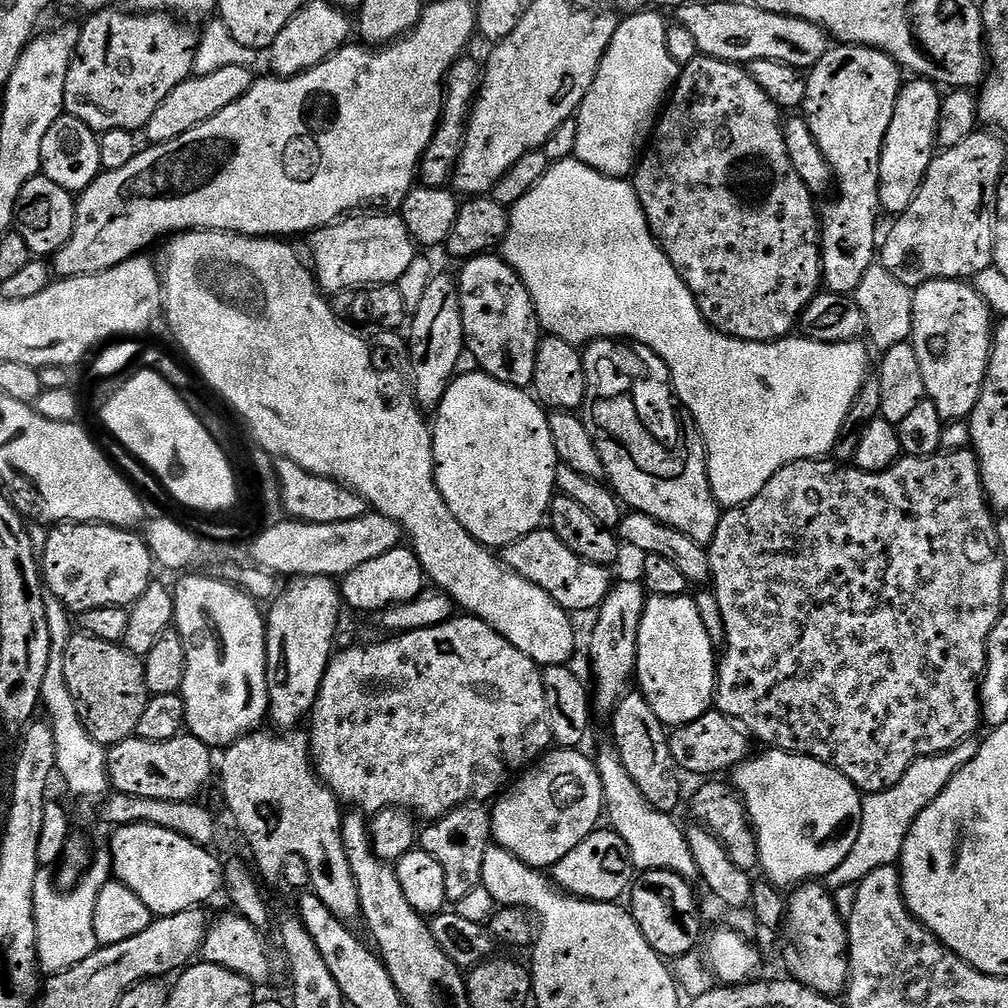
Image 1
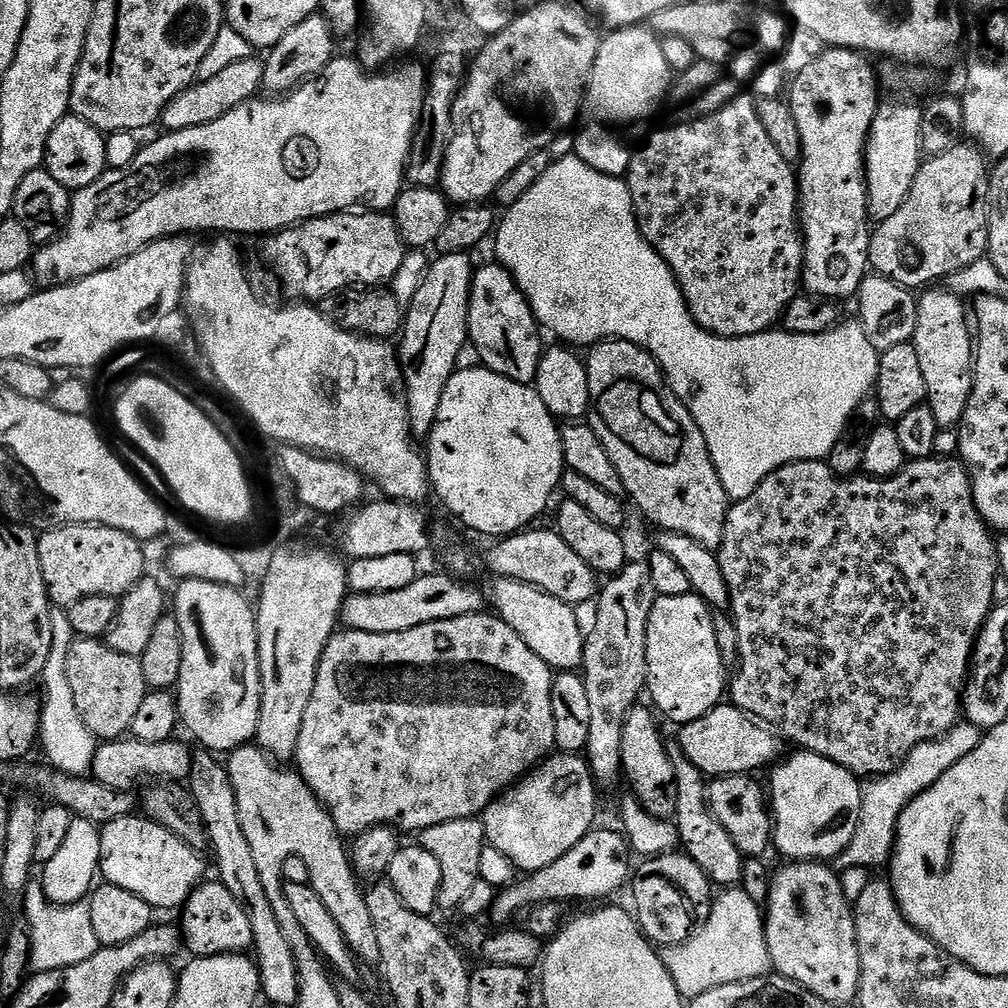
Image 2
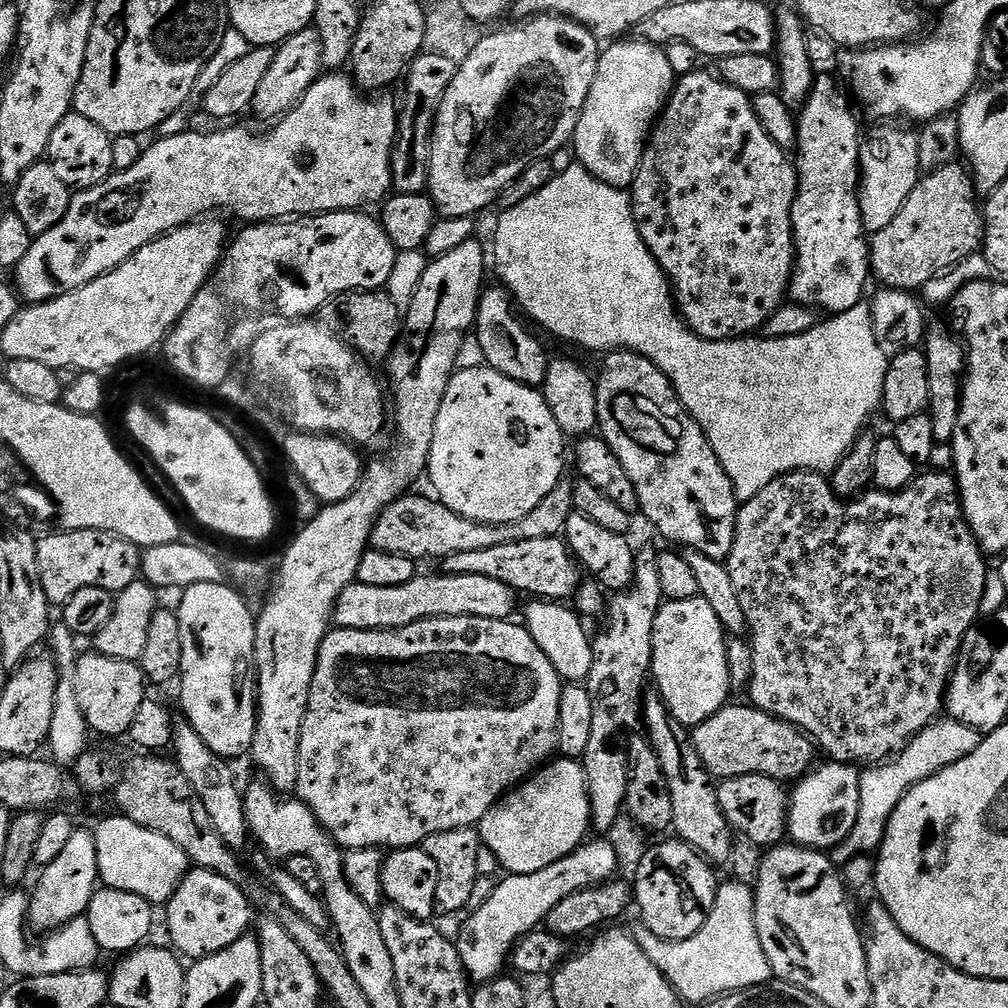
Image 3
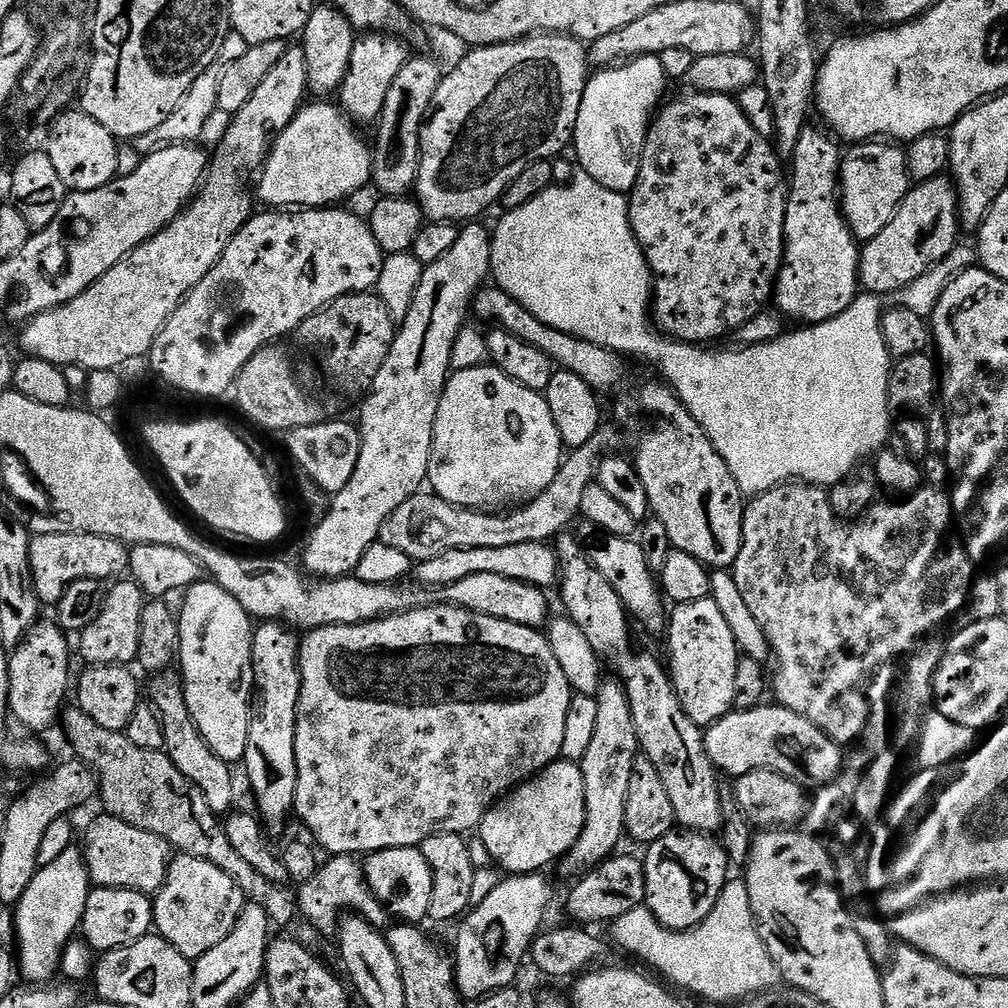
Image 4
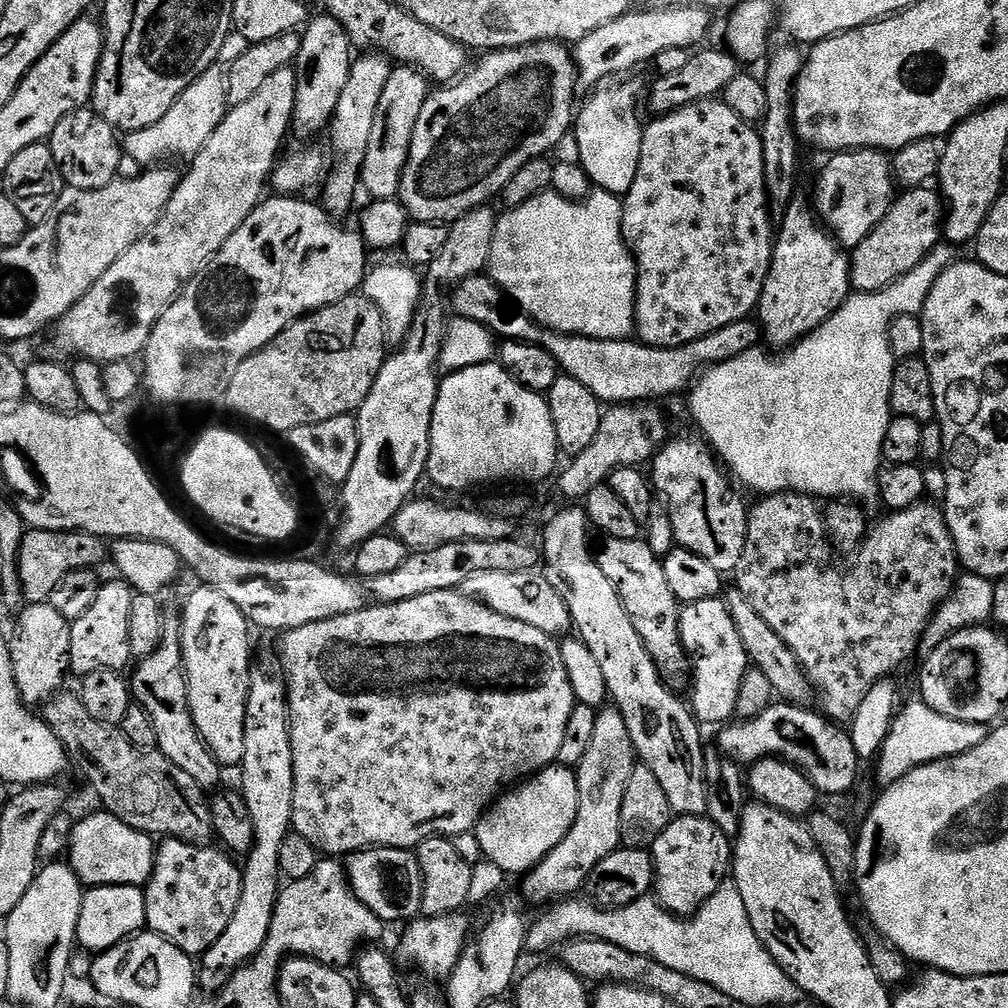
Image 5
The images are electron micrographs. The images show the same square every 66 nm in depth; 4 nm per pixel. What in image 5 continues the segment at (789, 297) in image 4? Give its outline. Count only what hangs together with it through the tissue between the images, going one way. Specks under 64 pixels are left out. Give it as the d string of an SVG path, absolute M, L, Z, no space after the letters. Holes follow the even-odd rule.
M803 198L793 200L779 221L772 245L772 265L760 295L758 323L763 339L769 340L776 350L791 348L830 319L852 291L849 253L837 244L809 201L807 204Z

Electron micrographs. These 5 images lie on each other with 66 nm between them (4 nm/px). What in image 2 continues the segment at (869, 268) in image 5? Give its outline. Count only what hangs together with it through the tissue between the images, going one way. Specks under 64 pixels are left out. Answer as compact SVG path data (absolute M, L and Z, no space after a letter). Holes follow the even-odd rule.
M968 142L960 143L954 150L950 150L941 156L925 159L924 163L920 166L920 173L910 190L910 194L906 198L906 202L902 204L902 210L898 210L898 214L879 221L875 225L872 241L870 242L870 250L868 251L871 271L877 276L885 276L894 282L898 282L903 288L917 290L916 288L921 287L920 289L923 289L925 286L935 285L932 284L935 280L943 281L950 274L954 274L958 270L970 266L971 263L985 259L988 255L988 217L990 215L990 164L988 168L987 163L989 164L989 161L984 153Z

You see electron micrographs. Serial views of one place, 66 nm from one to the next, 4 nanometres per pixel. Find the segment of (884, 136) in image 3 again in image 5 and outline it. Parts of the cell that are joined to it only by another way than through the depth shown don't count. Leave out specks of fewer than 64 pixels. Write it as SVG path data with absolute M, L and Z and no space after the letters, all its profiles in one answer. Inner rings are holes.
M857 148L851 152L837 152L820 172L816 180L814 211L825 228L836 237L845 250L857 248L886 218L892 201L898 195L898 185L892 174L892 161L887 151L878 148Z

